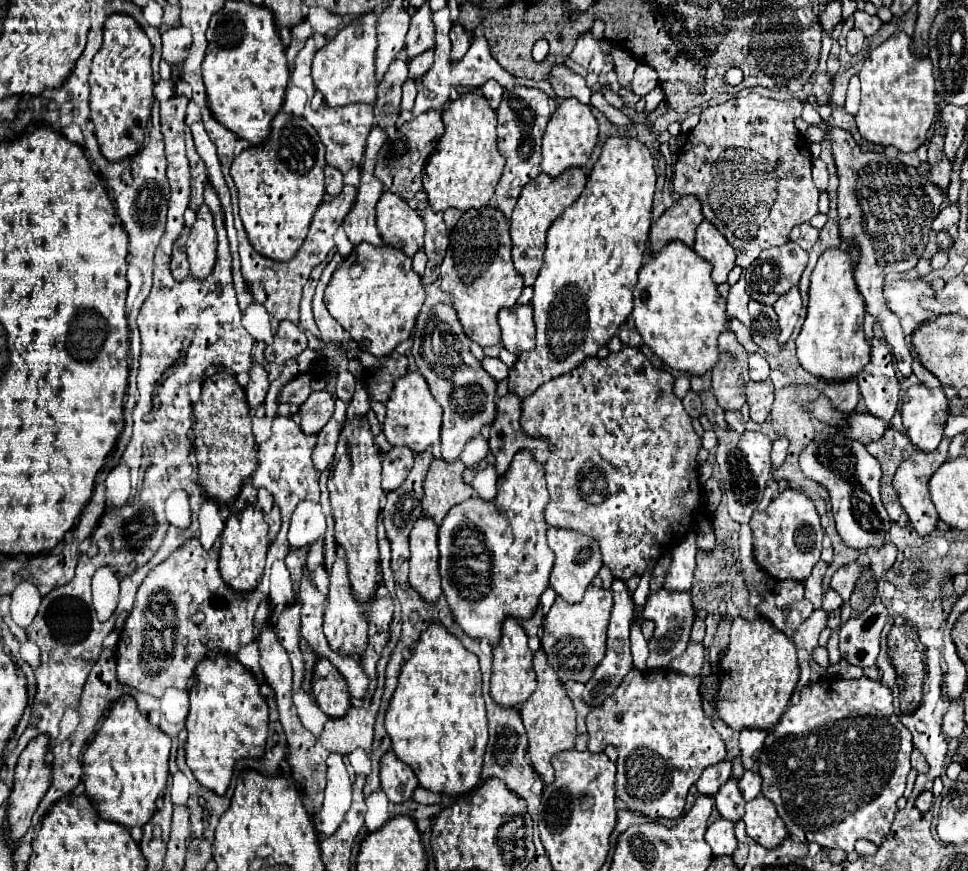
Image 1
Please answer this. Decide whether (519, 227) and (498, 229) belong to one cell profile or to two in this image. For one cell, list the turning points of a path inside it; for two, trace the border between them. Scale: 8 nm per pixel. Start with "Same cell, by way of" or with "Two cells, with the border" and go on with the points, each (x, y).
Two cells, with the border (509, 221), (509, 231), (511, 236), (511, 255), (513, 265), (514, 268), (522, 275), (525, 287)

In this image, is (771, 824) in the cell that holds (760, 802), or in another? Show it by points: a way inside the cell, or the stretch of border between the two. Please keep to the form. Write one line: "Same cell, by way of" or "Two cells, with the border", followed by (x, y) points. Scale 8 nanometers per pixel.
Same cell, by way of (764, 814)

